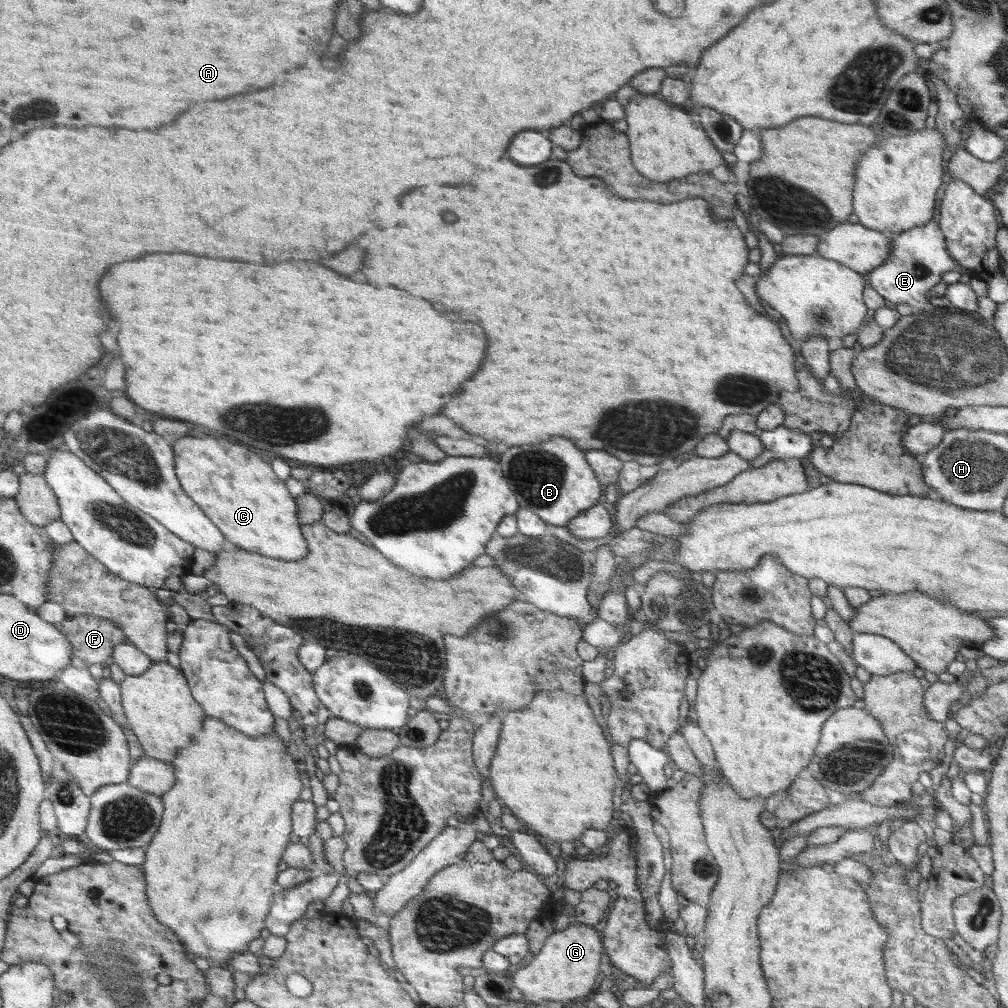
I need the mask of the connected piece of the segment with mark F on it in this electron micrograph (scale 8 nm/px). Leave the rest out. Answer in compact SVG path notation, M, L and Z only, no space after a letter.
M81 614L57 624L74 643L75 656L86 664L104 664L112 658L116 646L128 641L126 631L113 620Z

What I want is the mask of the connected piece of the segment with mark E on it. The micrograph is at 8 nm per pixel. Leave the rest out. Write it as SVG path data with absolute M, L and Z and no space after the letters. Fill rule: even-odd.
M926 222L924 226L916 226L904 230L900 234L892 234L892 252L890 258L871 270L867 275L868 285L886 300L897 304L908 304L915 310L922 310L928 304L928 292L942 280L946 270L954 270L961 274L968 274L968 269L962 269L950 252L946 249L945 234L942 233L940 224Z

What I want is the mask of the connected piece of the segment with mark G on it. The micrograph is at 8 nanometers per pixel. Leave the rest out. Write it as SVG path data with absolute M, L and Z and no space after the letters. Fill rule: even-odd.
M580 922L570 924L565 930L554 932L545 942L541 952L534 955L526 967L510 974L509 979L512 986L522 992L527 1005L535 1005L543 1001L570 1003L574 998L588 996L588 992L596 984L600 950L602 946L596 930Z

